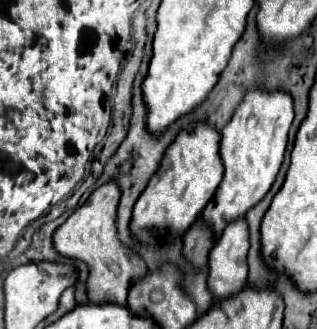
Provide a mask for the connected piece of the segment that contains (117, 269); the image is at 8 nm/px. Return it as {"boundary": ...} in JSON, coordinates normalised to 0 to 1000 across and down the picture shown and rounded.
{"boundary":[[[341,550],[315,562],[278,611],[246,629],[202,684],[189,684],[170,708],[170,751],[202,781],[252,787],[278,799],[284,842],[278,842],[278,903],[290,921],[372,921],[397,927],[397,897],[423,848],[467,830],[454,787],[416,769],[379,726],[366,696],[366,635],[372,635],[372,556]]]}

